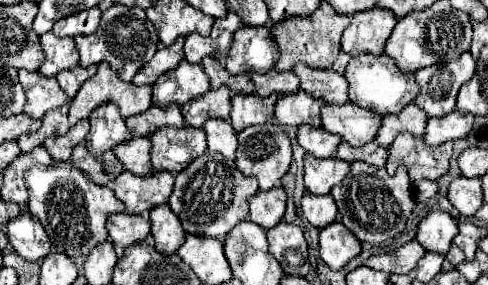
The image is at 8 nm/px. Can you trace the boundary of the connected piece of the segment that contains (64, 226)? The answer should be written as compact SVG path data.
M57 163L51 167L35 165L25 171L25 181L29 189L29 211L39 217L53 247L71 259L87 257L91 247L103 243L107 239L107 215L125 211L123 203L115 199L109 187L93 183L71 163Z

